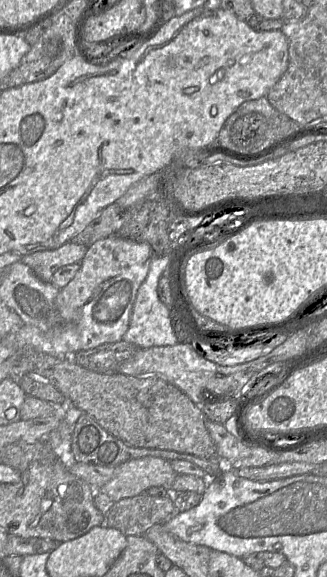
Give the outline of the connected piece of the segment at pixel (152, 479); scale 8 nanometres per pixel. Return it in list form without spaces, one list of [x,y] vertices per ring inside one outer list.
[[[141,457],[116,466],[112,479],[96,491],[103,492],[116,502],[140,495],[150,487],[168,488],[177,475],[169,460]]]

